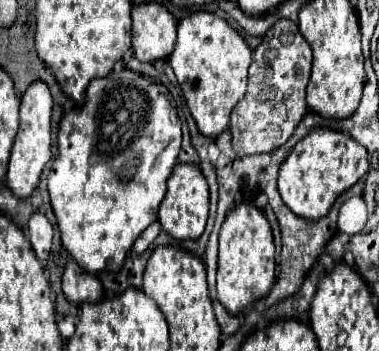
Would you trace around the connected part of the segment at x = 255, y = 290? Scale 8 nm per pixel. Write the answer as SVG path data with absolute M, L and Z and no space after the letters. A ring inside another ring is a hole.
M240 203L226 213L218 247L218 301L228 313L238 315L244 307L266 297L276 281L274 237L266 215L254 203Z

